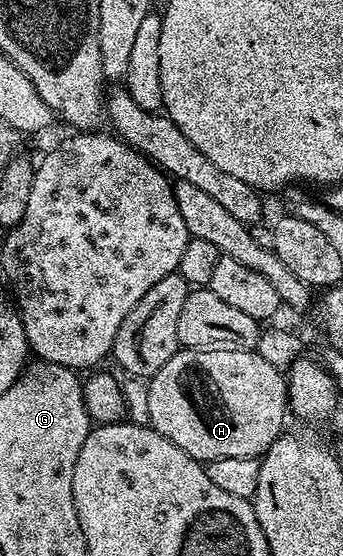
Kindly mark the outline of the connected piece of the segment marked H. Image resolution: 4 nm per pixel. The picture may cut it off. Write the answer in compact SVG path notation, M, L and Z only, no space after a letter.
M182 348L149 379L148 416L153 430L172 440L176 448L184 448L197 462L205 464L232 456L261 459L267 448L284 433L282 425L288 419L288 378L253 350Z

